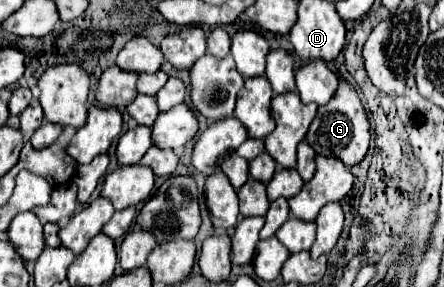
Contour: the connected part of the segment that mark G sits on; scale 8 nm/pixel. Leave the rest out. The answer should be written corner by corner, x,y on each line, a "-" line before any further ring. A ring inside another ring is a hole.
342,79
336,93
332,95
332,99
324,107
318,107
318,115
314,117
314,121
308,129
306,141
312,143
312,147
318,155
326,155
326,157
332,155
348,167
352,167
364,159
364,155
368,151
368,143
370,143
370,125
368,125
364,107
360,103
360,97
348,81

